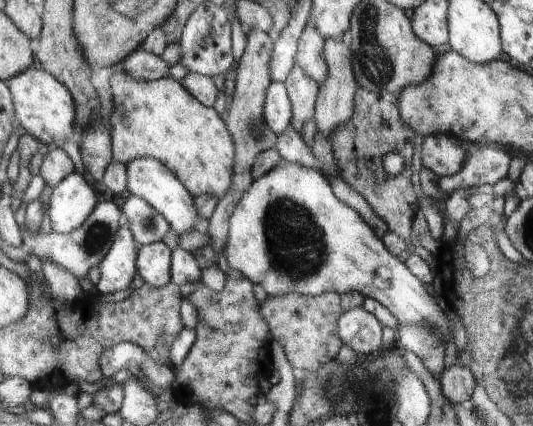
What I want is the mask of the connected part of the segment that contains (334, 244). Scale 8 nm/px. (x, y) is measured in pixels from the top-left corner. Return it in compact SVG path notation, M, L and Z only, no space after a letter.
M283 160L276 169L253 180L229 220L229 239L224 254L231 269L236 269L248 279L260 285L270 297L284 295L318 296L326 292L358 292L363 297L379 301L402 325L432 323L440 325L447 343L452 343L449 319L432 295L428 295L424 283L408 268L403 257L392 253L374 229L350 206L333 192L332 183L318 167L296 165Z

